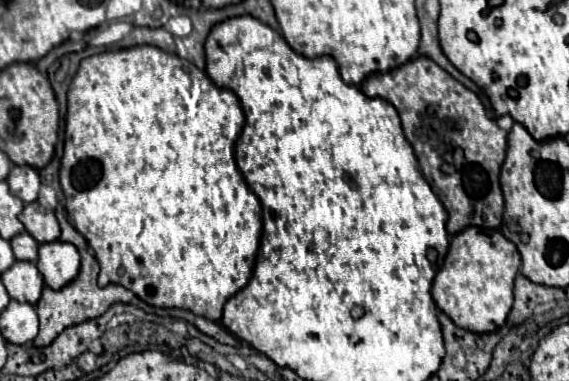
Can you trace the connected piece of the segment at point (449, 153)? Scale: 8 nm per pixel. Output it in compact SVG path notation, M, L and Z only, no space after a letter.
M415 57L389 73L369 75L361 89L369 97L389 101L399 111L421 173L449 213L449 235L467 227L499 229L505 209L499 171L507 153L507 131L487 117L479 97L425 57Z

